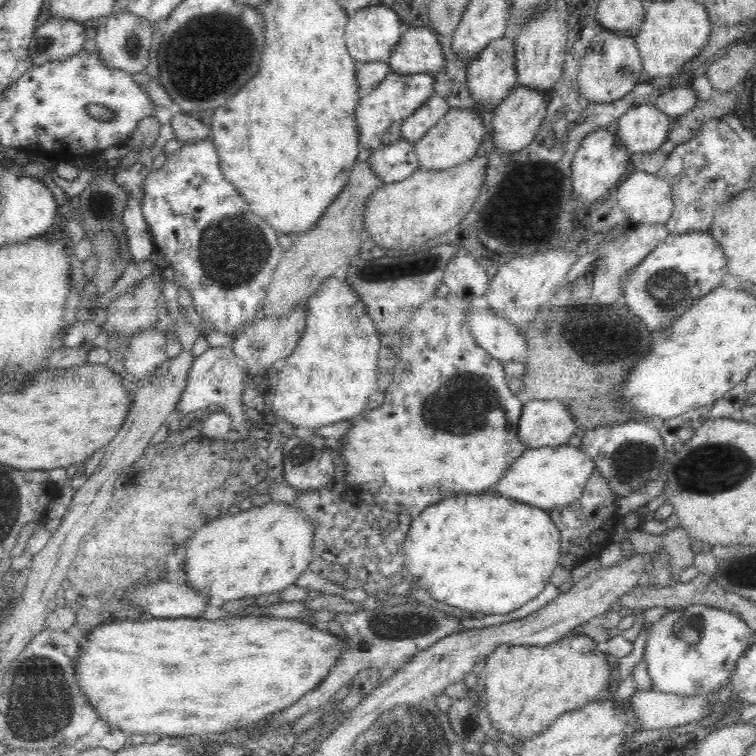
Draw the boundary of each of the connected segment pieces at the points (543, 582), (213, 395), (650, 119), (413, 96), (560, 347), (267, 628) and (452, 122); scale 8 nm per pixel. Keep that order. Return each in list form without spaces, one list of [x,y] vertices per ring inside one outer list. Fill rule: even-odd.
[[[488,491],[456,496],[456,498],[446,499],[436,504],[436,506],[429,506],[424,512],[420,513],[420,516],[413,518],[410,531],[407,534],[408,536],[404,539],[403,552],[407,558],[408,577],[414,580],[416,586],[429,592],[436,601],[468,612],[478,612],[481,616],[487,614],[508,614],[518,610],[518,608],[522,608],[528,602],[538,597],[549,584],[552,572],[558,566],[557,562],[561,547],[559,531],[550,519],[547,509],[516,502],[504,496],[493,495]]]
[[[230,348],[208,349],[195,359],[188,374],[186,388],[182,391],[180,401],[176,404],[174,415],[179,413],[191,414],[197,410],[208,409],[212,406],[215,410],[222,410],[232,417],[232,428],[237,430],[240,438],[248,438],[250,434],[250,420],[246,418],[246,410],[242,404],[244,394],[244,370],[238,367],[236,355]]]
[[[652,101],[640,105],[638,108],[628,110],[622,116],[616,127],[617,140],[620,144],[626,147],[626,151],[630,157],[638,154],[649,153],[655,151],[667,141],[667,133],[670,130],[674,119],[664,115],[658,108],[655,108]]]
[[[388,72],[386,78],[356,104],[354,117],[358,129],[358,146],[373,151],[399,141],[404,120],[432,96],[432,92],[435,92],[433,86],[433,73],[400,75]]]
[[[580,301],[569,304],[563,309],[554,312],[543,312],[526,323],[523,330],[528,356],[519,363],[522,373],[521,382],[523,389],[516,393],[520,400],[554,400],[566,405],[568,413],[578,428],[590,431],[599,426],[616,425],[630,420],[630,413],[622,413],[614,407],[611,396],[616,386],[624,382],[628,372],[638,364],[640,358],[644,358],[650,352],[652,338],[650,332],[644,330],[642,319],[636,315],[626,316],[614,303],[598,303],[593,301]]]
[[[247,615],[246,617],[238,617],[238,618],[226,618],[226,620],[210,620],[199,619],[197,617],[180,617],[175,619],[157,619],[150,618],[150,620],[119,620],[119,621],[110,621],[109,623],[100,624],[95,626],[92,632],[89,632],[84,638],[83,641],[79,644],[78,648],[78,656],[74,658],[74,664],[72,664],[72,672],[74,675],[74,681],[76,681],[76,687],[80,689],[80,693],[82,693],[82,697],[88,701],[88,705],[90,707],[94,707],[96,709],[96,714],[98,718],[104,720],[106,726],[110,728],[110,730],[120,730],[122,732],[127,732],[131,736],[135,734],[140,734],[141,736],[145,736],[145,734],[156,734],[160,738],[164,737],[186,737],[186,738],[204,738],[207,736],[215,736],[216,734],[225,734],[225,735],[235,735],[235,731],[238,728],[252,728],[258,724],[261,724],[264,718],[267,718],[269,715],[277,714],[281,712],[283,709],[288,708],[291,704],[294,704],[297,700],[300,700],[308,691],[312,690],[315,686],[318,686],[324,678],[328,676],[328,672],[330,672],[330,668],[336,664],[336,658],[340,656],[340,652],[342,652],[342,648],[346,646],[346,638],[338,638],[336,636],[330,635],[328,631],[322,631],[318,629],[317,625],[315,625],[314,621],[304,621],[302,620],[296,621],[296,619],[284,619],[284,618],[269,618],[269,617],[256,617],[253,615]]]
[[[451,109],[444,118],[432,126],[422,138],[413,143],[422,170],[444,170],[462,164],[479,155],[478,146],[484,138],[484,124],[475,110]]]

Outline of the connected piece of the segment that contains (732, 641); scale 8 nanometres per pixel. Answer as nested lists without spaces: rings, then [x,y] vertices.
[[[692,604],[659,613],[648,631],[643,659],[652,682],[651,688],[660,692],[694,697],[712,693],[732,676],[736,660],[750,648],[754,635],[738,615],[702,604]]]

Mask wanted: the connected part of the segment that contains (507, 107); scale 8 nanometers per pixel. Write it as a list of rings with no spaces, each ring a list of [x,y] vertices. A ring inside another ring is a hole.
[[[515,86],[507,99],[493,111],[493,131],[490,134],[492,149],[500,154],[506,154],[506,152],[518,152],[527,147],[534,140],[545,120],[550,99],[550,95],[542,95],[534,89]]]

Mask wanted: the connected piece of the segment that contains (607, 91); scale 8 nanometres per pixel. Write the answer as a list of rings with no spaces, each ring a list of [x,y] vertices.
[[[602,30],[592,40],[579,66],[577,72],[579,90],[585,98],[593,100],[594,103],[618,100],[645,79],[642,60],[633,38],[610,30]]]

